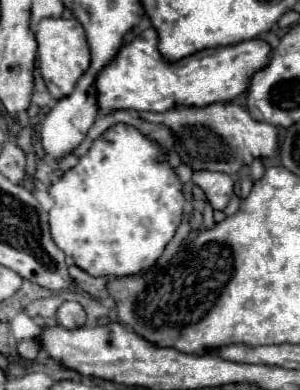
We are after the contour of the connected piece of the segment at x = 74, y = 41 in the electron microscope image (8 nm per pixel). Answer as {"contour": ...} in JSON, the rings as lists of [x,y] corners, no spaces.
{"contour":[[[42,19],[36,25],[36,41],[38,41],[38,67],[40,75],[52,95],[52,99],[64,99],[74,91],[76,81],[90,67],[90,49],[84,37],[82,25],[72,19]]]}

